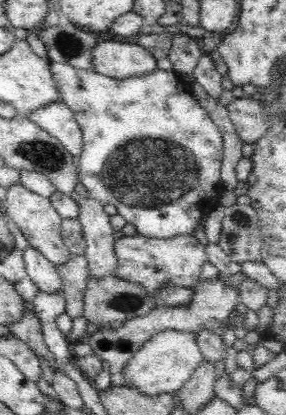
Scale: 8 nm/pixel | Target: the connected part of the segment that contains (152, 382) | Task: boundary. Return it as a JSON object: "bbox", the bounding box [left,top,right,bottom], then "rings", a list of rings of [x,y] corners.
{"bbox":[123,330,204,396],"rings":[[[164,330],[147,340],[135,357],[123,368],[125,385],[149,396],[176,393],[193,376],[197,366],[204,360],[195,332]]]}

